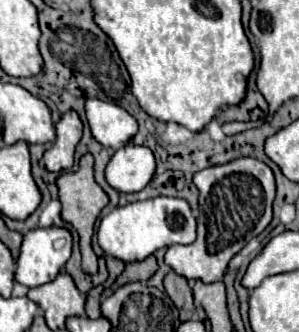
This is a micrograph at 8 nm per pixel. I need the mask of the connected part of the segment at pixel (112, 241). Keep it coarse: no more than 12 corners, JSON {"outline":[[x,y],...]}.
{"outline":[[182,198],[118,206],[98,226],[100,248],[126,264],[192,244]]}

